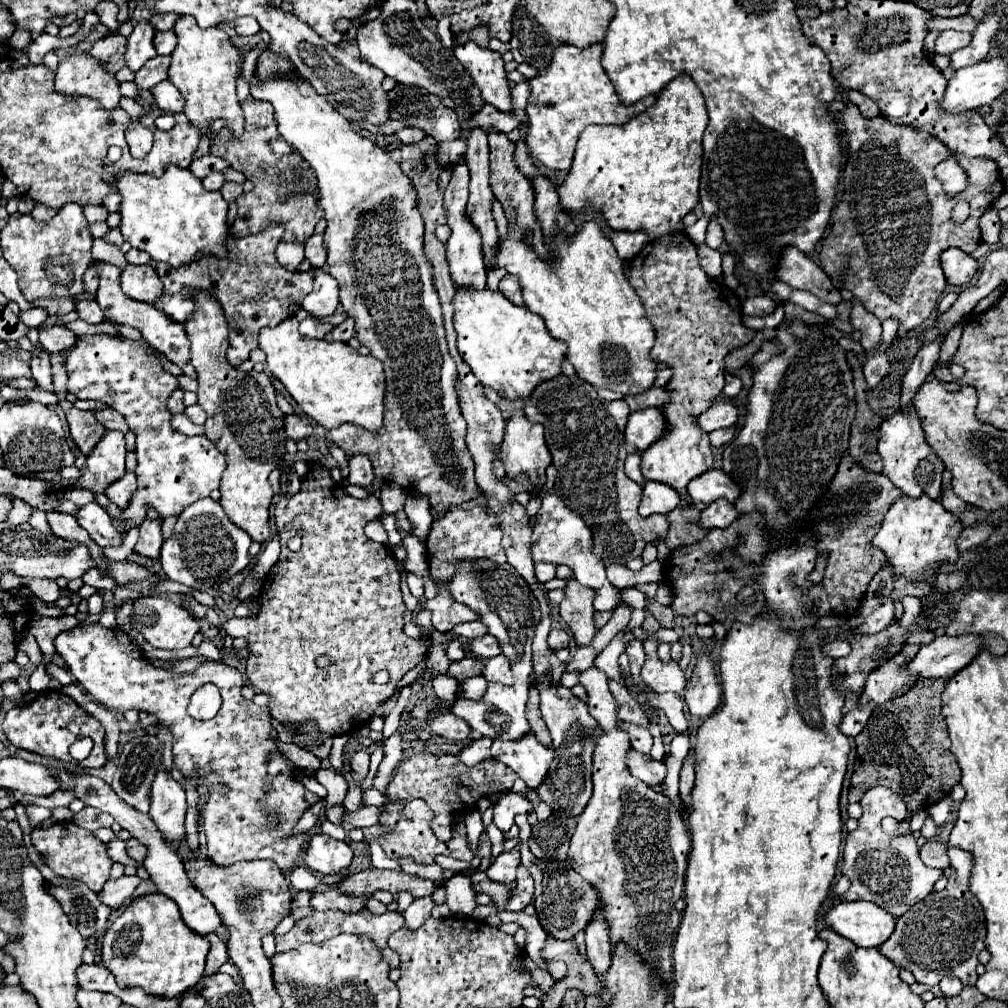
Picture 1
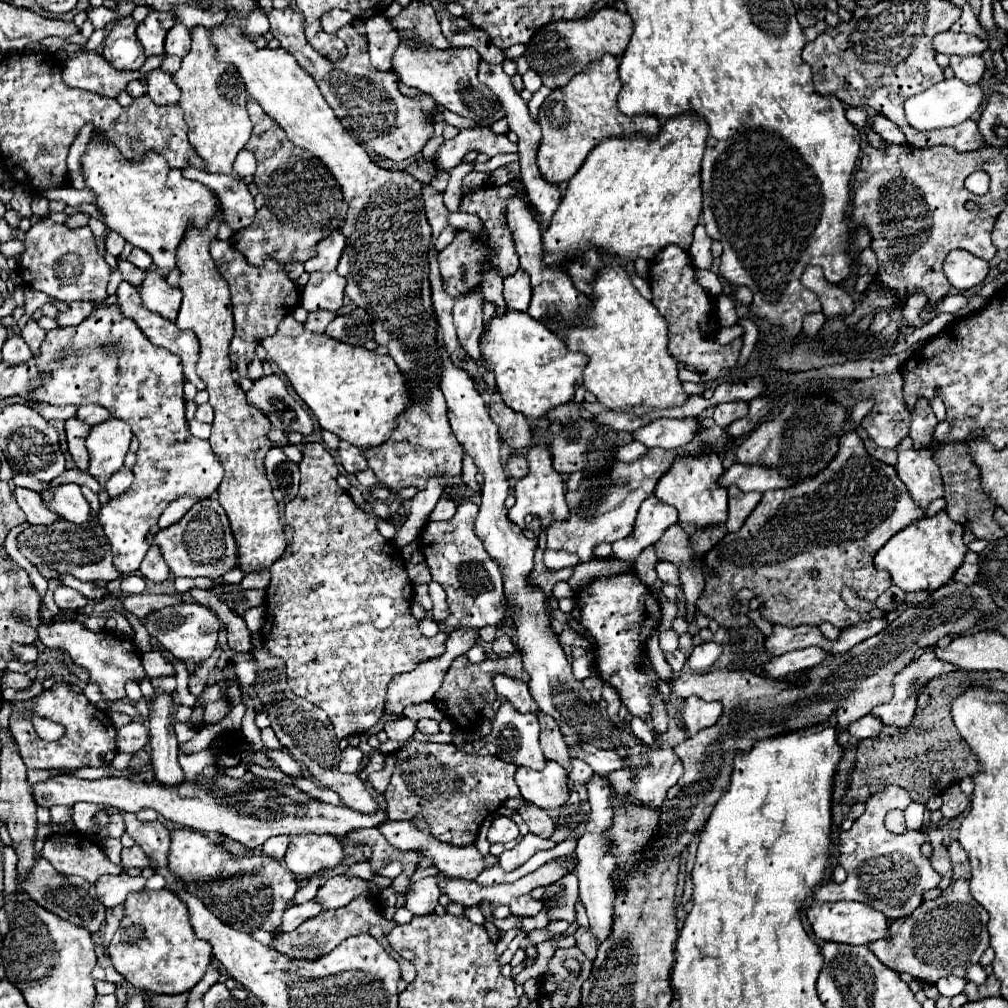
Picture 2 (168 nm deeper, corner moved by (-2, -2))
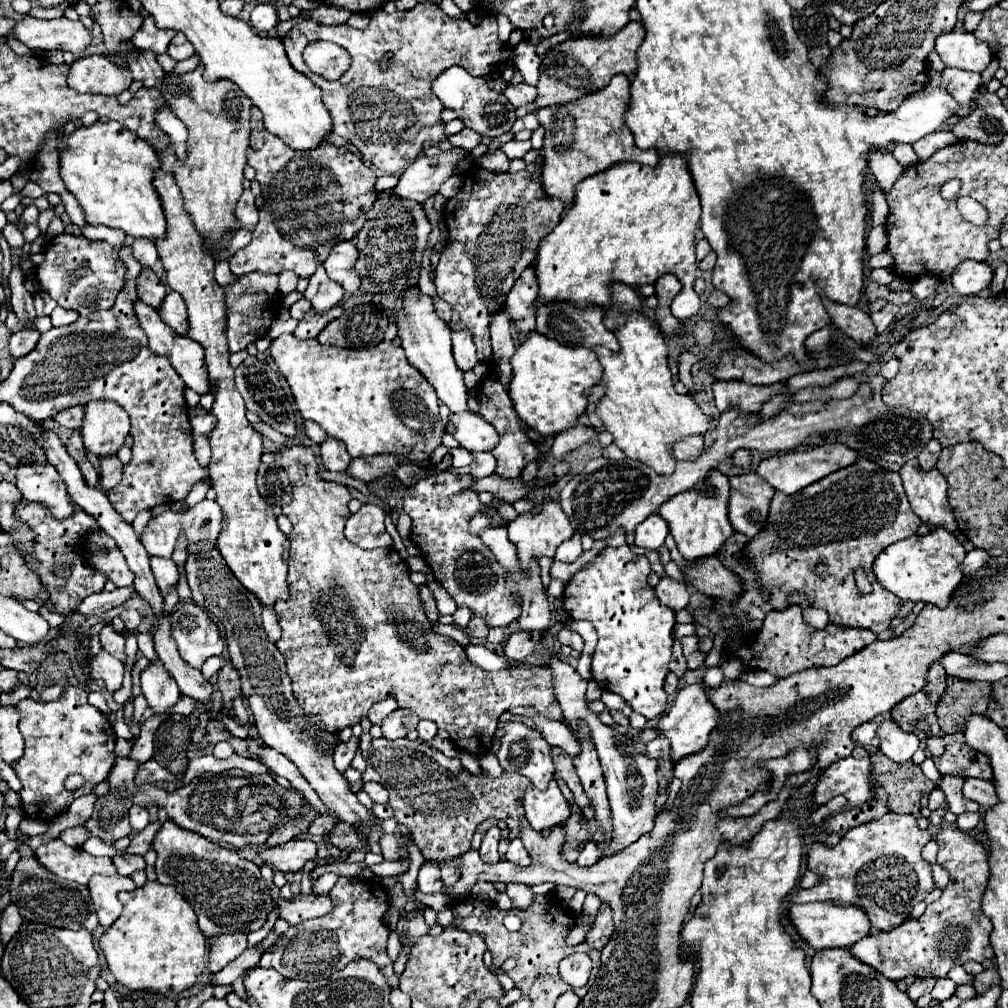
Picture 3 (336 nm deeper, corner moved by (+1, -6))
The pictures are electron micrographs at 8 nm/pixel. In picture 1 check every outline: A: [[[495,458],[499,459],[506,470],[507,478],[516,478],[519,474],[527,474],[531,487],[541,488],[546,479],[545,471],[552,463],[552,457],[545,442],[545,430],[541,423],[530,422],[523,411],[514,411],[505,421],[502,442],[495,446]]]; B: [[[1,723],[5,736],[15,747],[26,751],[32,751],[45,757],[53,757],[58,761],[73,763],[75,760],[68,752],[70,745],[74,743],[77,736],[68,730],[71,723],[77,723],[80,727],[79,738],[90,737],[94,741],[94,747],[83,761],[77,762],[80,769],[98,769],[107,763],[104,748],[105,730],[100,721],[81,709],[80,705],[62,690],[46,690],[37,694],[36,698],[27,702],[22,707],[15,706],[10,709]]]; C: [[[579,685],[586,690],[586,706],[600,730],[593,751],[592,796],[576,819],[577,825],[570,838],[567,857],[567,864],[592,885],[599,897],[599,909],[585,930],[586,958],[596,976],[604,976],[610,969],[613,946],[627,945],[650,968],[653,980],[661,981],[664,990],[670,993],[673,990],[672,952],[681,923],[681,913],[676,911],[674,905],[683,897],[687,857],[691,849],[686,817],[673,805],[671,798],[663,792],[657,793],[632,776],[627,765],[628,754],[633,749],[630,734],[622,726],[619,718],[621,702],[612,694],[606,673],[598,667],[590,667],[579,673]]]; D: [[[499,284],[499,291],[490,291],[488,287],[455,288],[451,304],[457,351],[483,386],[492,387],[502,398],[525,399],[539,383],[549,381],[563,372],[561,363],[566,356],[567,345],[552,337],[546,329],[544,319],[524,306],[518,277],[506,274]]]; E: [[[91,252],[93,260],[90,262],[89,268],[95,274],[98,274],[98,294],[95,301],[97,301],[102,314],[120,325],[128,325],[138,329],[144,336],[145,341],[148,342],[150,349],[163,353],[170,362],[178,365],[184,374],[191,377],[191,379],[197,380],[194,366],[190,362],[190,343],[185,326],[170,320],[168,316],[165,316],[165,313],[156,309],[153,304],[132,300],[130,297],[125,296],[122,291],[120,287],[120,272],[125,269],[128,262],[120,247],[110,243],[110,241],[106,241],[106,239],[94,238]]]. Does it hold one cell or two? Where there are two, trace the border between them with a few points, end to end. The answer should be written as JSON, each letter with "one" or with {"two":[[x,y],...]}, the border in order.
{"A":"one","B":"one","C":{"two":[[600,901],[600,912],[607,926],[612,946]]},"D":{"two":[[498,292],[501,292],[510,301],[523,306]]},"E":{"two":[[93,260],[105,260],[121,269]]}}

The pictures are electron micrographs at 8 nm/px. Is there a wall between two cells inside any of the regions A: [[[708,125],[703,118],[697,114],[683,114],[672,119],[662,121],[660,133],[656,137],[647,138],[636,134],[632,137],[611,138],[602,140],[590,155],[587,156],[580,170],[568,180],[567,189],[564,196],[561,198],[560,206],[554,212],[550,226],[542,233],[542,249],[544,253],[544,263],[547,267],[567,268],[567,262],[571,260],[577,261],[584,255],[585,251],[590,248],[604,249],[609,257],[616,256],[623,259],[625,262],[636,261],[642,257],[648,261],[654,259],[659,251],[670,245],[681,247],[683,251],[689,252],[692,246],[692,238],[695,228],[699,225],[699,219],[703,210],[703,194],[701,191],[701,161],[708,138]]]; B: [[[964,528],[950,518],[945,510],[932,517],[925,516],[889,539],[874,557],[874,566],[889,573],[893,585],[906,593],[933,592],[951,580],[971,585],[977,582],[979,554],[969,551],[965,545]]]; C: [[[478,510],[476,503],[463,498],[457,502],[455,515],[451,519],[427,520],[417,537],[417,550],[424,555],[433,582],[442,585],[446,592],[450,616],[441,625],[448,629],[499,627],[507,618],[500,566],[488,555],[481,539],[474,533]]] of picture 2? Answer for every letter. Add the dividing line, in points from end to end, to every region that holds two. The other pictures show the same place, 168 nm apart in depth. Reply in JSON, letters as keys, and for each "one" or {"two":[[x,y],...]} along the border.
{"A":"one","B":{"two":[[968,550],[963,555],[962,562],[952,574],[953,579]]},"C":"one"}

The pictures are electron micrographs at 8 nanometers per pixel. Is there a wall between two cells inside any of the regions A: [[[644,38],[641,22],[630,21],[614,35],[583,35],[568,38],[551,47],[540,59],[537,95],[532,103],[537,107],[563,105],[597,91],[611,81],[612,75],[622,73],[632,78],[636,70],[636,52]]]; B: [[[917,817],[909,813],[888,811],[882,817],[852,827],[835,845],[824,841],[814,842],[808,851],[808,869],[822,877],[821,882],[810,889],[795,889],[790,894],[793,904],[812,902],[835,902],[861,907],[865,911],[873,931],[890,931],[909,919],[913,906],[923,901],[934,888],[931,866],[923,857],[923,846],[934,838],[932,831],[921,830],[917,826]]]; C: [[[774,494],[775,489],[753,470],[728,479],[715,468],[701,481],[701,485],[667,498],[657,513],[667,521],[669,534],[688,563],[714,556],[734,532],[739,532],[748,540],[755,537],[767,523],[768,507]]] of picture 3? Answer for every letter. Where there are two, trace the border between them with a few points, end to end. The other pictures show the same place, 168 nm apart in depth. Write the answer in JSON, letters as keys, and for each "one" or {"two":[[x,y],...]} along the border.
{"A":"one","B":"one","C":{"two":[[730,479],[727,515],[734,531]]}}

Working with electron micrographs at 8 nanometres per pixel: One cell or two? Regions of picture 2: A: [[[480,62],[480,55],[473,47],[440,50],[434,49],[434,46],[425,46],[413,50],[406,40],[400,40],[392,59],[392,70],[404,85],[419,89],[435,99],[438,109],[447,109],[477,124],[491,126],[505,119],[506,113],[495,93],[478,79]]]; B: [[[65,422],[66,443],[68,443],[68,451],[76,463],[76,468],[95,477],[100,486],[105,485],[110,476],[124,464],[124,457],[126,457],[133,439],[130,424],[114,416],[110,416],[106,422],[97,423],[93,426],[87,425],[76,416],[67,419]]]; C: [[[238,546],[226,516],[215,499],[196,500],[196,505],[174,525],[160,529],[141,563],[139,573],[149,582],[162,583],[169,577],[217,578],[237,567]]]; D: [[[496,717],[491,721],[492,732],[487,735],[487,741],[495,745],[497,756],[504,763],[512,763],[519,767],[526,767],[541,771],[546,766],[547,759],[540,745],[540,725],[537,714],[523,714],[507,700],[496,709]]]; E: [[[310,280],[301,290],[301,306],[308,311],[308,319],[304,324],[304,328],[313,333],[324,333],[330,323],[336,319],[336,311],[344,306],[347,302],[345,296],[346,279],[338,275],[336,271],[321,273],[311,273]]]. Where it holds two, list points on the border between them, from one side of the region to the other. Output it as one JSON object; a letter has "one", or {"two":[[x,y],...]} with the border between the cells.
{"A":"one","B":{"two":[[91,426],[84,441],[89,456],[88,472]]},"C":{"two":[[152,544],[159,548],[161,557],[169,566],[172,576]]},"D":"one","E":{"two":[[308,312],[318,309],[333,310],[335,312]]}}

